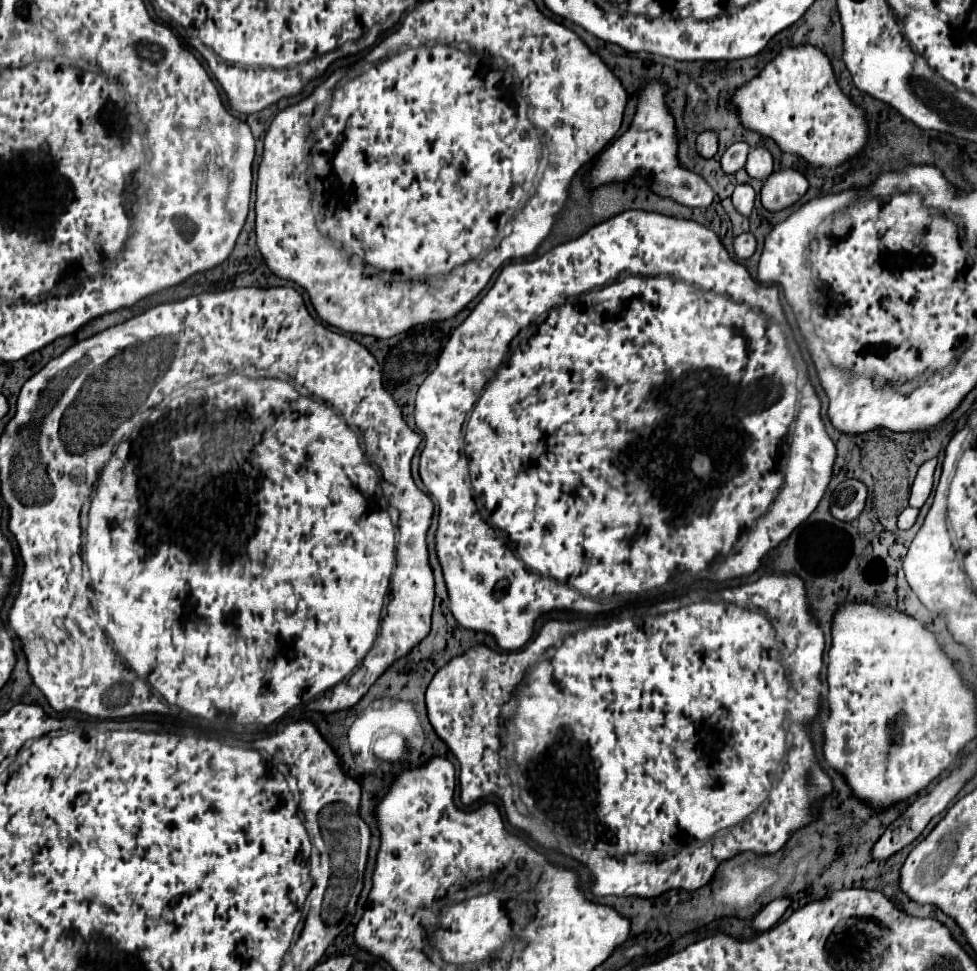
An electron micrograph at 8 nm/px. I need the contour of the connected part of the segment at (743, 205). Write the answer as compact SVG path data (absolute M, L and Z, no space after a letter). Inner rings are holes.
M740 184L740 186L736 186L736 190L734 190L734 194L732 194L732 204L734 204L734 208L744 216L744 218L748 218L750 216L750 212L752 212L752 208L754 208L754 190L752 190L752 186L750 184Z

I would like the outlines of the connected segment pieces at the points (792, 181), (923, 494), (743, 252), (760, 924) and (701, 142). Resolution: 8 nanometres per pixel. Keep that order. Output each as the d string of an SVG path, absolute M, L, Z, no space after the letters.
M780 170L764 180L762 206L770 212L780 212L796 204L808 190L808 180L798 170Z
M936 458L926 460L926 462L918 468L918 474L916 474L914 484L912 484L912 490L910 490L910 506L920 508L920 506L928 500L928 496L930 496L930 492L932 492L934 468L936 468Z
M752 232L734 238L734 250L738 258L750 258L756 252L756 238Z
M780 898L780 900L770 902L770 904L766 906L766 910L762 910L762 912L754 918L752 930L756 930L756 932L766 932L766 930L770 930L770 928L780 920L780 916L786 912L788 906L790 906L790 900L788 900L788 898Z
M702 132L696 140L696 148L698 148L698 154L702 158L714 158L714 154L718 152L718 138L714 132Z

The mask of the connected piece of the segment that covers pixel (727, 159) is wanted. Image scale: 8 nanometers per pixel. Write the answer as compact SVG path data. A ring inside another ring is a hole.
M736 142L732 144L720 158L720 166L724 174L736 174L740 168L744 168L746 164L746 156L748 156L748 144L746 142Z

